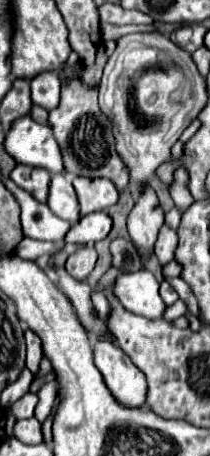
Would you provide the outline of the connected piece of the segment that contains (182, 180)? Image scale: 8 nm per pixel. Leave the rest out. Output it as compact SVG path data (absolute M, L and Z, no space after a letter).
M179 166L173 174L173 184L171 184L171 196L175 200L175 206L179 210L187 210L193 202L191 192L189 192L189 174L183 166Z

